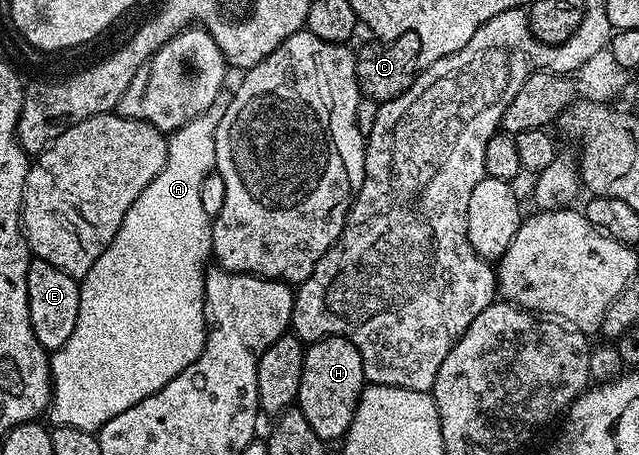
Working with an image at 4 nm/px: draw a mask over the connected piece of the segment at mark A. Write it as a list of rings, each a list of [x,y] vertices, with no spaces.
[[[226,94],[219,95],[217,101],[213,101],[213,105],[209,105],[209,109],[205,109],[205,113],[193,117],[193,121],[189,121],[183,127],[170,132],[167,141],[167,160],[161,169],[161,173],[157,173],[157,177],[153,177],[153,181],[149,181],[149,185],[143,190],[141,197],[137,197],[137,201],[133,201],[129,213],[125,213],[125,221],[121,221],[113,241],[104,249],[101,257],[97,257],[97,261],[93,261],[89,273],[82,276],[79,285],[77,325],[73,329],[73,337],[69,337],[69,341],[65,341],[65,345],[61,345],[61,349],[53,352],[49,359],[51,364],[49,416],[51,415],[52,420],[50,422],[52,424],[97,433],[109,421],[113,421],[113,417],[117,417],[117,413],[125,413],[125,409],[133,409],[133,405],[145,401],[145,397],[165,389],[165,385],[169,385],[169,381],[173,381],[173,377],[177,377],[182,371],[189,369],[189,365],[193,365],[193,361],[197,361],[197,357],[201,357],[203,346],[207,340],[205,272],[209,267],[207,258],[210,260],[213,255],[211,250],[213,219],[212,216],[205,213],[205,208],[201,206],[201,181],[206,175],[215,171],[215,134],[221,117],[225,117],[227,100],[228,96]]]

